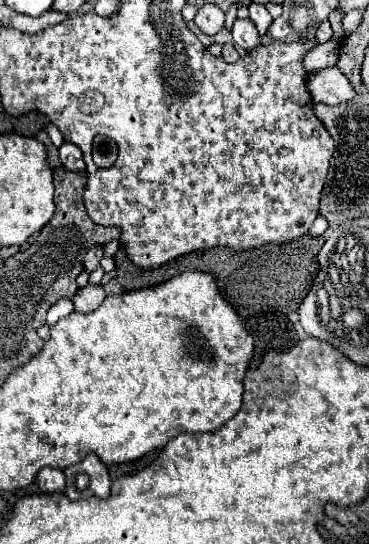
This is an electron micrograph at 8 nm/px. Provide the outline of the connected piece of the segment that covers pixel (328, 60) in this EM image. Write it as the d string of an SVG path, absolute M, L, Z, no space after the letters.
M329 40L329 42L319 44L313 50L309 50L309 54L305 56L303 64L305 64L305 70L307 72L315 72L319 68L335 66L337 56L339 56L339 44L333 42L333 40Z

